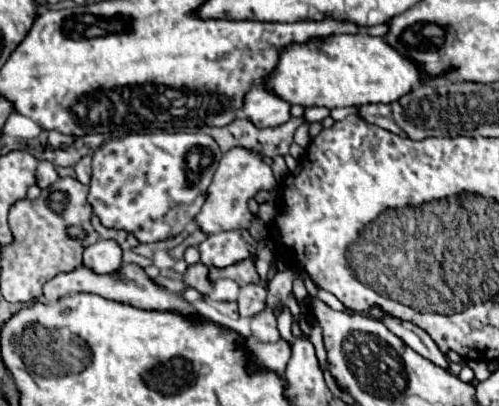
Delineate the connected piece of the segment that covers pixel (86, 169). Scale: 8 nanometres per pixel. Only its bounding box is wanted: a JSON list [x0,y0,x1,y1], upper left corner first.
[75,156,91,184]

